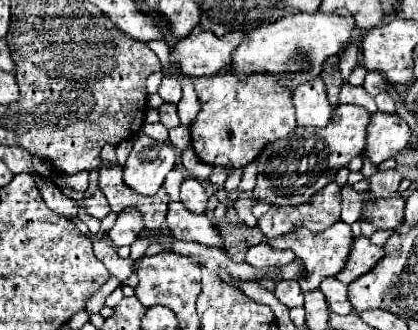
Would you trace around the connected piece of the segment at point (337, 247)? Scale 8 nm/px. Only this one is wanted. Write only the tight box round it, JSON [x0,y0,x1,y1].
[267,220,353,292]

